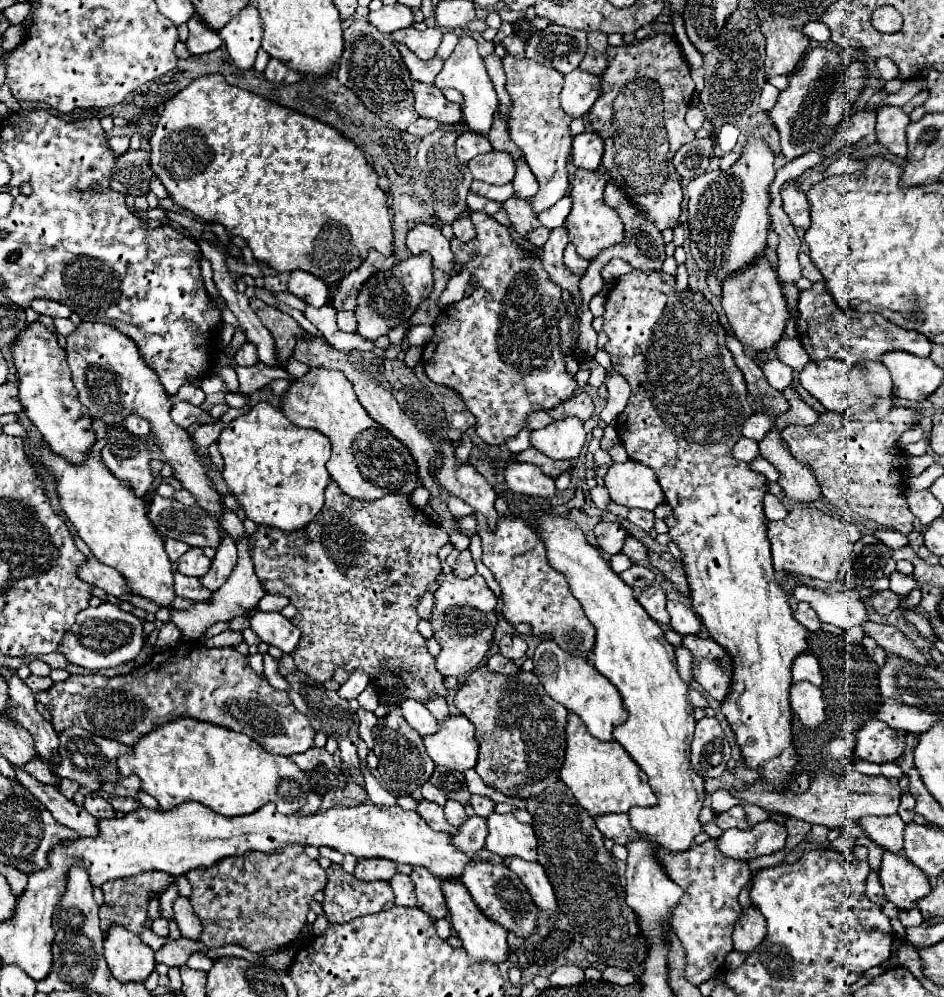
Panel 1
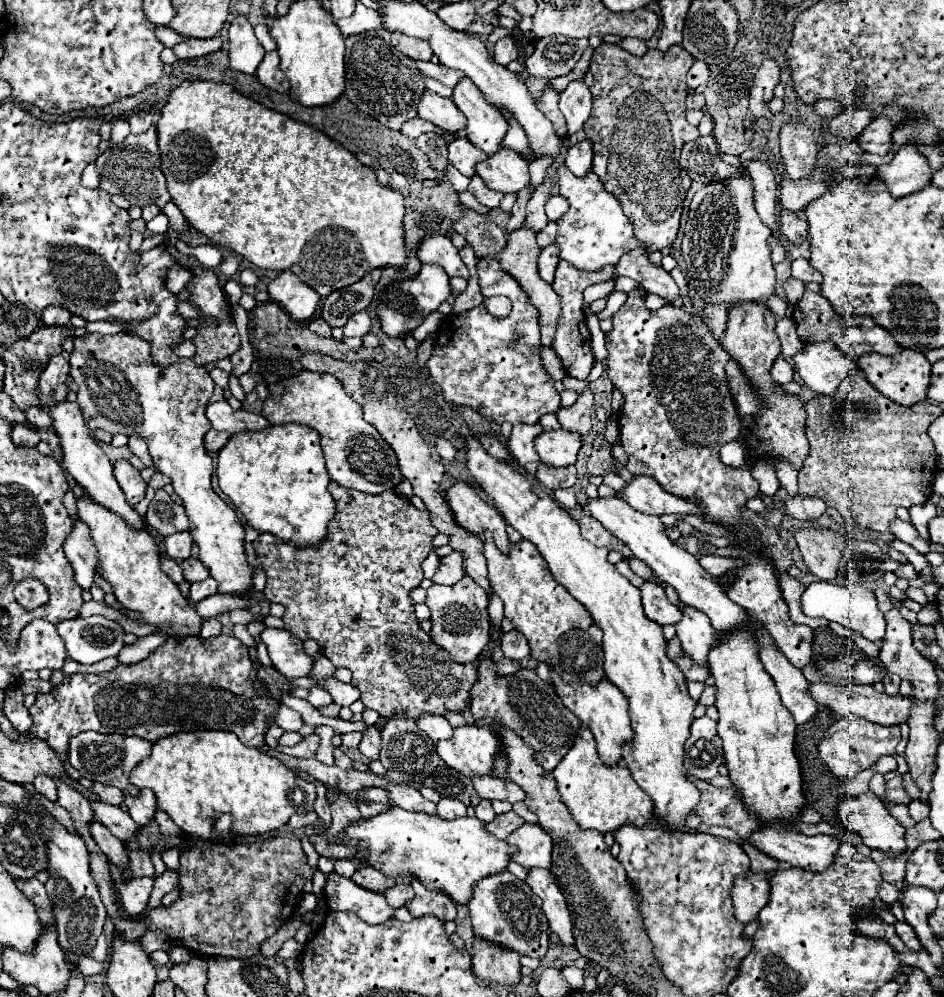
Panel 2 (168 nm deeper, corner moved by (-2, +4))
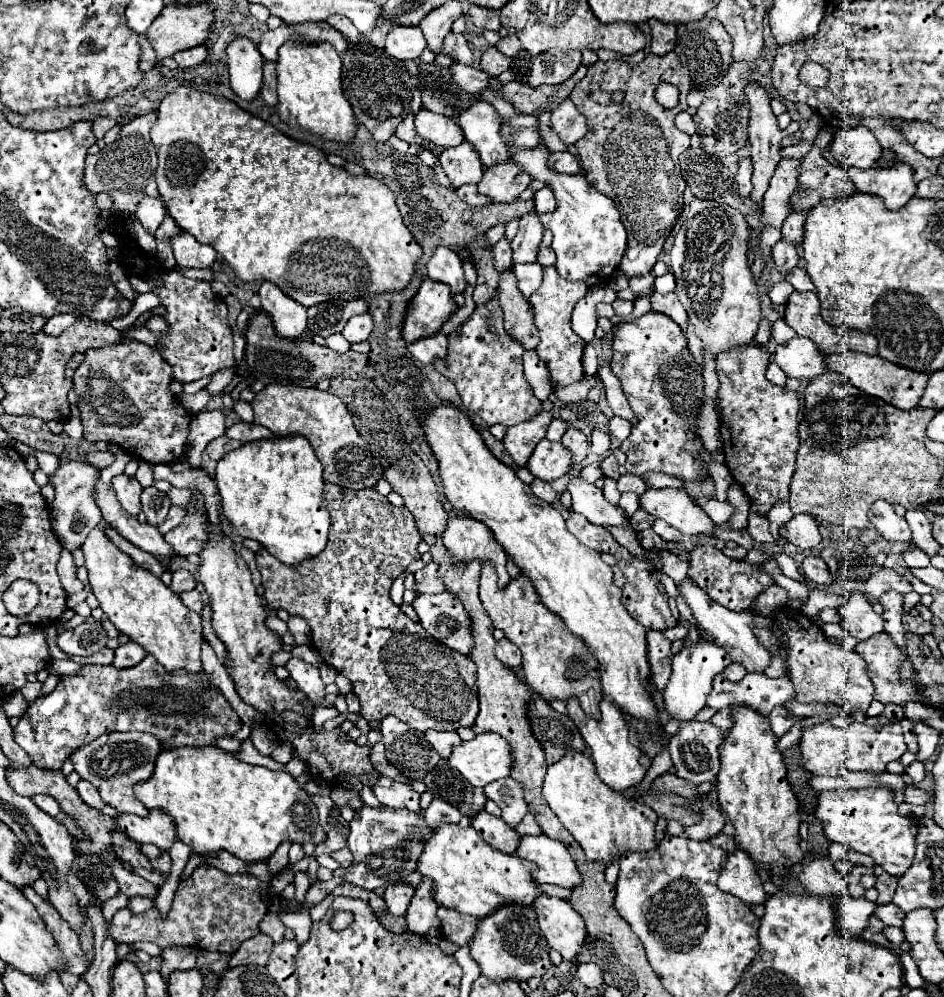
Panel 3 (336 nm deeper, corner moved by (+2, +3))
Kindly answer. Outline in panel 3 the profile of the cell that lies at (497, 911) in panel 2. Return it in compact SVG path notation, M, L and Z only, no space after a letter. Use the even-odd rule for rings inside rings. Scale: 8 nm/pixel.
M502 905L496 909L492 917L484 917L478 923L478 929L470 941L470 955L480 965L482 973L492 981L504 979L532 979L540 977L548 971L550 957L548 957L548 943L542 937L542 931L536 921L536 913L532 907L526 905Z

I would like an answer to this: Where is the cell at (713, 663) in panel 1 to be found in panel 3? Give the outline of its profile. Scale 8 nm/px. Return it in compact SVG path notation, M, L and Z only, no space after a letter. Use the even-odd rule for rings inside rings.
M648 631L648 659L652 667L652 685L656 691L662 691L666 687L666 681L670 679L670 661L672 661L672 641L666 639L658 631Z

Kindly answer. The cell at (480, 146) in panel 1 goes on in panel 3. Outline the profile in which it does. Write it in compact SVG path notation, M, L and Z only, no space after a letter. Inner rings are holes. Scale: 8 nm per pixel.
M468 141L456 145L454 149L442 151L440 165L452 181L454 189L466 183L478 183L484 173L484 165L482 161L478 161L478 153L474 153L474 147Z

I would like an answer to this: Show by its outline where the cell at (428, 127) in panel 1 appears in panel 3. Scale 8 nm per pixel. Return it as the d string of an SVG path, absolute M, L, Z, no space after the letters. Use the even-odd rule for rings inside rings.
M408 115L398 127L396 127L396 137L406 141L406 143L422 143L422 137L418 137L414 129L414 115Z

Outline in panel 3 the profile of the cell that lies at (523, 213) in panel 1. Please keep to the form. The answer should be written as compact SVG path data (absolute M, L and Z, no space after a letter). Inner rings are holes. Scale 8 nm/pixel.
M512 267L500 273L500 305L504 311L504 327L506 331L518 339L524 349L534 349L540 341L538 329L534 325L534 311L530 309L530 301L518 293L516 277Z

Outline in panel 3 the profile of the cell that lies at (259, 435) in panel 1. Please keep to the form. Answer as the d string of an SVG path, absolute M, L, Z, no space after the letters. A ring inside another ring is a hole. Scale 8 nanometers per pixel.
M274 437L246 443L216 463L222 511L234 529L256 539L286 565L318 555L328 541L332 521L324 499L322 465L306 437Z

